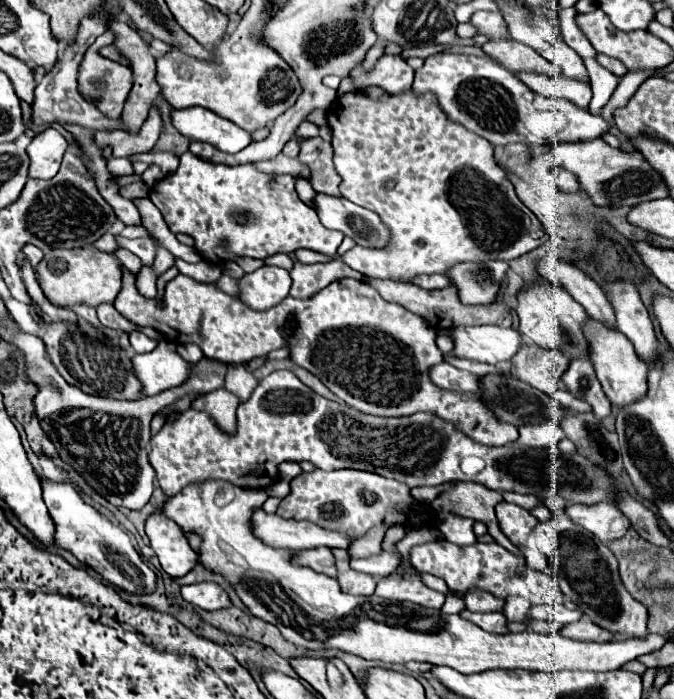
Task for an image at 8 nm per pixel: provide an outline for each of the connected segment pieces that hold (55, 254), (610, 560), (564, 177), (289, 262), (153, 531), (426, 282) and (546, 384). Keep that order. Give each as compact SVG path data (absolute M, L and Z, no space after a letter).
M93 246L87 248L73 248L73 250L55 250L45 254L43 260L37 264L37 278L39 286L49 298L49 302L57 308L85 304L85 306L99 306L101 302L113 302L117 292L121 290L121 264L113 254L99 252Z
M553 496L547 498L545 504L553 512L551 522L539 522L533 530L535 546L547 556L553 578L557 580L561 592L577 604L581 612L585 612L591 622L601 628L607 628L613 634L625 634L629 638L645 638L647 636L647 608L635 600L625 586L621 584L617 572L617 560L613 552L599 542L593 534L585 532L585 528L575 526L565 516L565 498Z
M561 170L559 176L557 176L557 188L563 190L563 192L577 192L579 190L579 184L577 184L577 180L575 180L573 174Z
M273 254L273 256L267 256L263 262L271 264L271 266L281 266L285 270L291 270L295 264L295 260L289 254Z
M161 510L149 516L145 532L161 562L161 568L169 576L185 576L197 564L197 554L189 546L185 534L177 528L177 524L173 524L173 520L167 520Z
M423 274L423 276L417 276L413 278L413 284L421 286L421 288L427 288L427 290L435 290L435 288L447 288L447 286L453 286L453 280L449 280L447 274Z
M523 344L517 356L511 358L513 374L545 394L553 394L557 380L561 380L567 366L569 360L561 352L535 344Z

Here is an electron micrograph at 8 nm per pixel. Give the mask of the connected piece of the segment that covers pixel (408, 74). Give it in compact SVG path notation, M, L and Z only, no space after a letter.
M383 54L375 68L371 72L355 72L355 88L377 84L385 88L389 94L401 94L407 92L413 84L413 70L407 66L407 62L395 54Z

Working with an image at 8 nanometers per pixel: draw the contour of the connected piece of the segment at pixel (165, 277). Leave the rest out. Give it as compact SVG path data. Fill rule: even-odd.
M173 266L158 278L156 298L159 298L159 300L161 300L161 298L163 298L163 288L164 288L165 284L169 280L175 278L175 276L177 276L178 274L179 274L179 271L178 271L177 267Z

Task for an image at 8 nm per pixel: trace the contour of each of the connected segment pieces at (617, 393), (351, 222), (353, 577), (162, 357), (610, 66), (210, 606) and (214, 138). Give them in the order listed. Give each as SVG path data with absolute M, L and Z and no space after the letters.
M589 320L589 326L585 328L585 336L591 346L593 368L597 372L597 378L599 378L607 398L611 400L611 404L623 408L625 404L631 404L633 400L641 400L641 396L645 396L645 392L647 392L649 366L639 356L635 356L633 344L621 332L609 330L595 320Z
M315 194L313 210L325 228L343 232L359 246L379 248L387 242L387 228L381 224L379 216L371 210L363 210L347 198Z
M351 568L339 572L337 574L337 580L339 580L343 592L357 594L357 596L371 596L375 592L375 584L377 584L377 580L373 576L355 572Z
M161 340L153 352L133 356L133 374L137 376L143 394L153 396L185 382L189 376L189 362L175 352L173 342Z
M597 54L597 62L603 66L603 68L607 68L609 72L613 72L615 76L625 76L627 74L627 68L619 62L619 60L615 60L615 58L609 58L609 56L601 56L601 54Z
M201 582L201 584L183 584L181 596L185 602L199 606L203 610L221 610L229 608L231 600L229 594L215 582Z
M193 106L185 110L171 108L171 122L189 140L209 142L221 152L235 154L251 142L251 134L247 134L231 120L225 120L215 112L209 112L209 108L201 108L201 106Z

